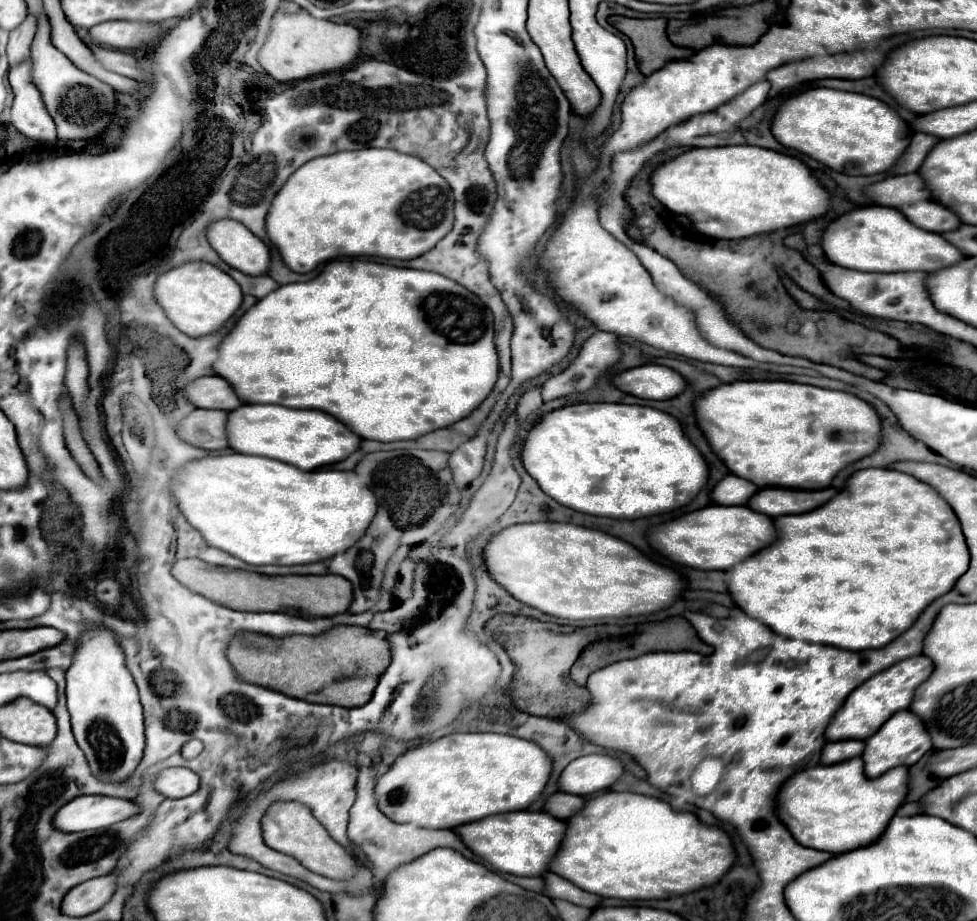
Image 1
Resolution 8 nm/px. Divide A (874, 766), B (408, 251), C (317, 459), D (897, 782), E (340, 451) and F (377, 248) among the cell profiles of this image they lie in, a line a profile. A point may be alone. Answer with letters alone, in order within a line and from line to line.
A
B F
C E
D

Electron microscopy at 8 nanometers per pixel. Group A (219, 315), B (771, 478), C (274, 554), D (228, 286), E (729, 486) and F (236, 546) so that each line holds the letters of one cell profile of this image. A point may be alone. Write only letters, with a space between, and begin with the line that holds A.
A D
B
C F
E

